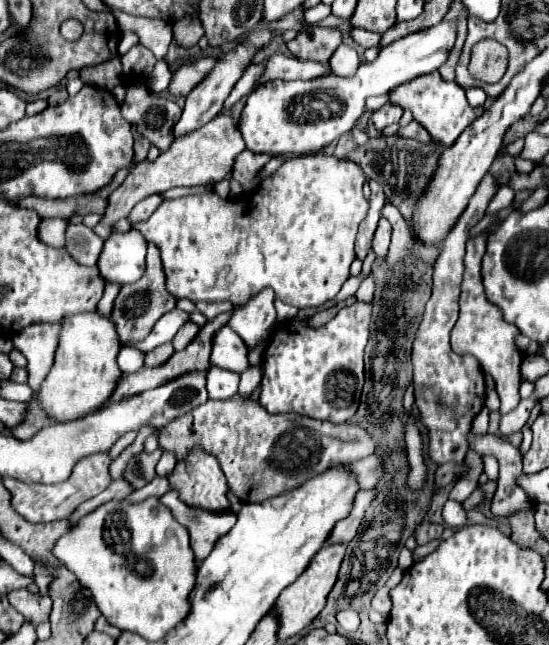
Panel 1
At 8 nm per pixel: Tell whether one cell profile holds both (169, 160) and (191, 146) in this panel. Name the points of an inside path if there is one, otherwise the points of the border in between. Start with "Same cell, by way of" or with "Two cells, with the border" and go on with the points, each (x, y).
Same cell, by way of (182, 159)

